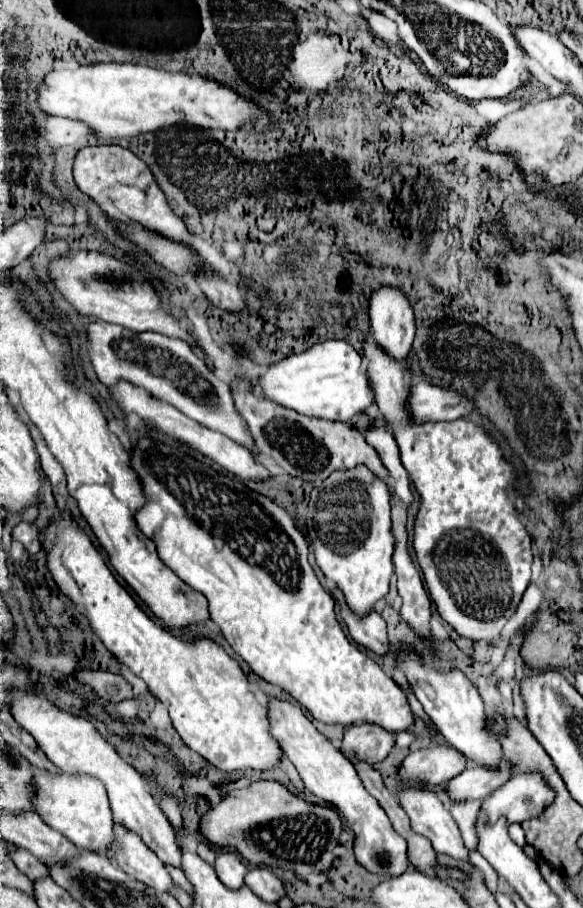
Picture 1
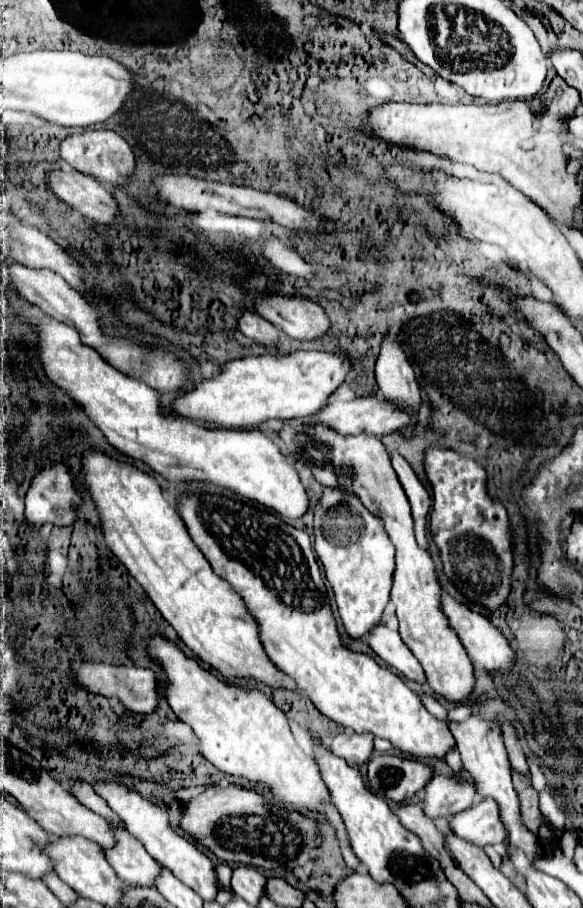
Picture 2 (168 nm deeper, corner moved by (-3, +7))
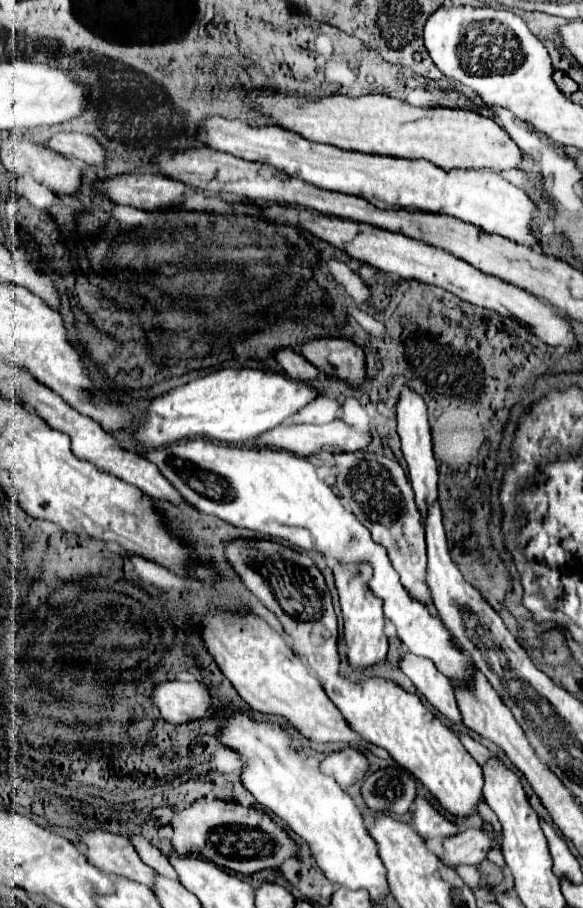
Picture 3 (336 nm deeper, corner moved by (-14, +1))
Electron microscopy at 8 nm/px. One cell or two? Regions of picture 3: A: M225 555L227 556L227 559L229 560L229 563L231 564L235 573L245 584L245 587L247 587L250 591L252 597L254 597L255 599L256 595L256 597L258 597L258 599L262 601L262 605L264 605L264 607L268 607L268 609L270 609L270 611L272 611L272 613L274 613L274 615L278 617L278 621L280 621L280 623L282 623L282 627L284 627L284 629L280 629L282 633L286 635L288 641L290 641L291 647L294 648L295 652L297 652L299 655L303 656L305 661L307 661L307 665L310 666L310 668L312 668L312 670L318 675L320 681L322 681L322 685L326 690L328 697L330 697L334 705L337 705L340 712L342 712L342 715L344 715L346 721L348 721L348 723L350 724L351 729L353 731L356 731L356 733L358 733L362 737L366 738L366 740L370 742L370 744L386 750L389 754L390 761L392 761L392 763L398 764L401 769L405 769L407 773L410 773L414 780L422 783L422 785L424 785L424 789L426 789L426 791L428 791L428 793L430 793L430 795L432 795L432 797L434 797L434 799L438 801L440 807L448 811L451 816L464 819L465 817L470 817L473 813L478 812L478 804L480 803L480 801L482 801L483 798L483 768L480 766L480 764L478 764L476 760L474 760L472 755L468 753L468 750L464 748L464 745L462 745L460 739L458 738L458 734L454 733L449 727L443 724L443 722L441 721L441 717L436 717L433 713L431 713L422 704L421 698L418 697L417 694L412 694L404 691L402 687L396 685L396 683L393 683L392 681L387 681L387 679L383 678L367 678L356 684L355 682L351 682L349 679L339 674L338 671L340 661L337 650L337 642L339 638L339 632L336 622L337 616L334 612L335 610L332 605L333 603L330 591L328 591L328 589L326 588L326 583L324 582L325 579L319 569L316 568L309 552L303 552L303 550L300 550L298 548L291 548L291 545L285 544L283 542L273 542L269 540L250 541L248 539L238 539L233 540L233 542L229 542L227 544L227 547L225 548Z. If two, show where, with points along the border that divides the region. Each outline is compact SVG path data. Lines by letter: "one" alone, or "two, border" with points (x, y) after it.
A: one

